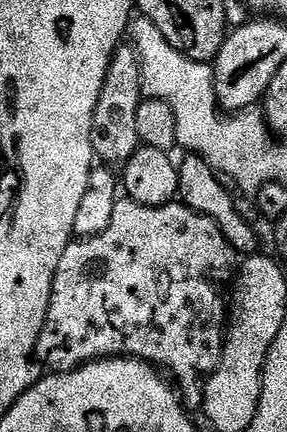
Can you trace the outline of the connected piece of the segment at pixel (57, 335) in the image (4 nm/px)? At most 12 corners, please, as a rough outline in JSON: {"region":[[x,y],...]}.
{"region":[[120,199],[71,240],[37,360],[149,361],[202,403],[239,254]]}

